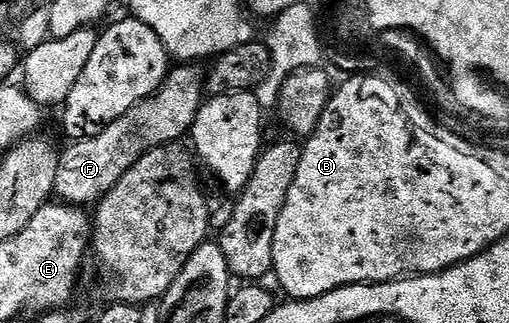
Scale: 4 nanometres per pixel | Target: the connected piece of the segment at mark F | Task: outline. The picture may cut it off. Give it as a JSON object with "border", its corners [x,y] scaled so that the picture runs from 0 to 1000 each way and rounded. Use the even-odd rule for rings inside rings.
{"border":[[[348,201],[334,217],[332,232],[320,251],[320,263],[308,279],[308,291],[291,307],[273,313],[242,362],[234,362],[218,387],[198,396],[196,409],[181,424],[161,427],[145,455],[136,455],[120,480],[116,536],[108,548],[108,604],[118,625],[138,635],[189,632],[216,585],[297,461],[316,452],[320,443],[346,443],[361,433],[377,409],[379,378],[391,350],[397,319],[407,303],[407,245],[387,201]]]}

